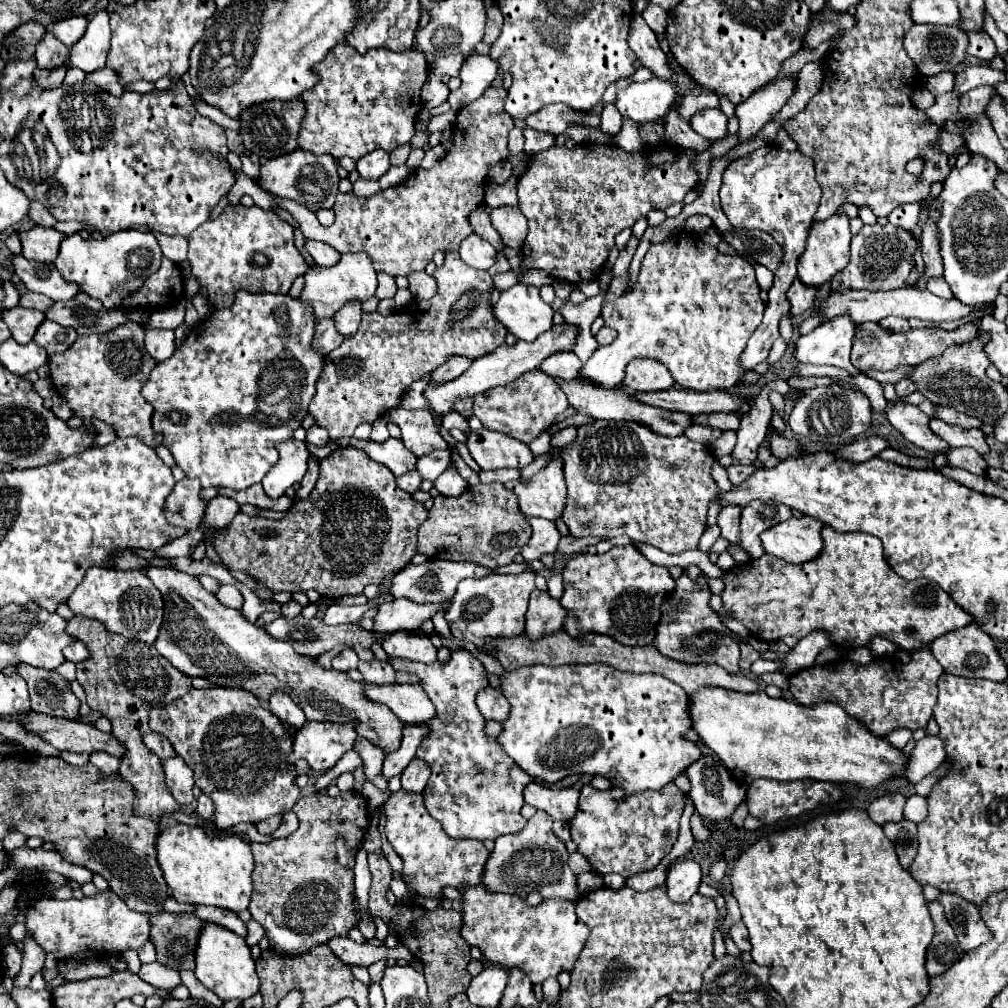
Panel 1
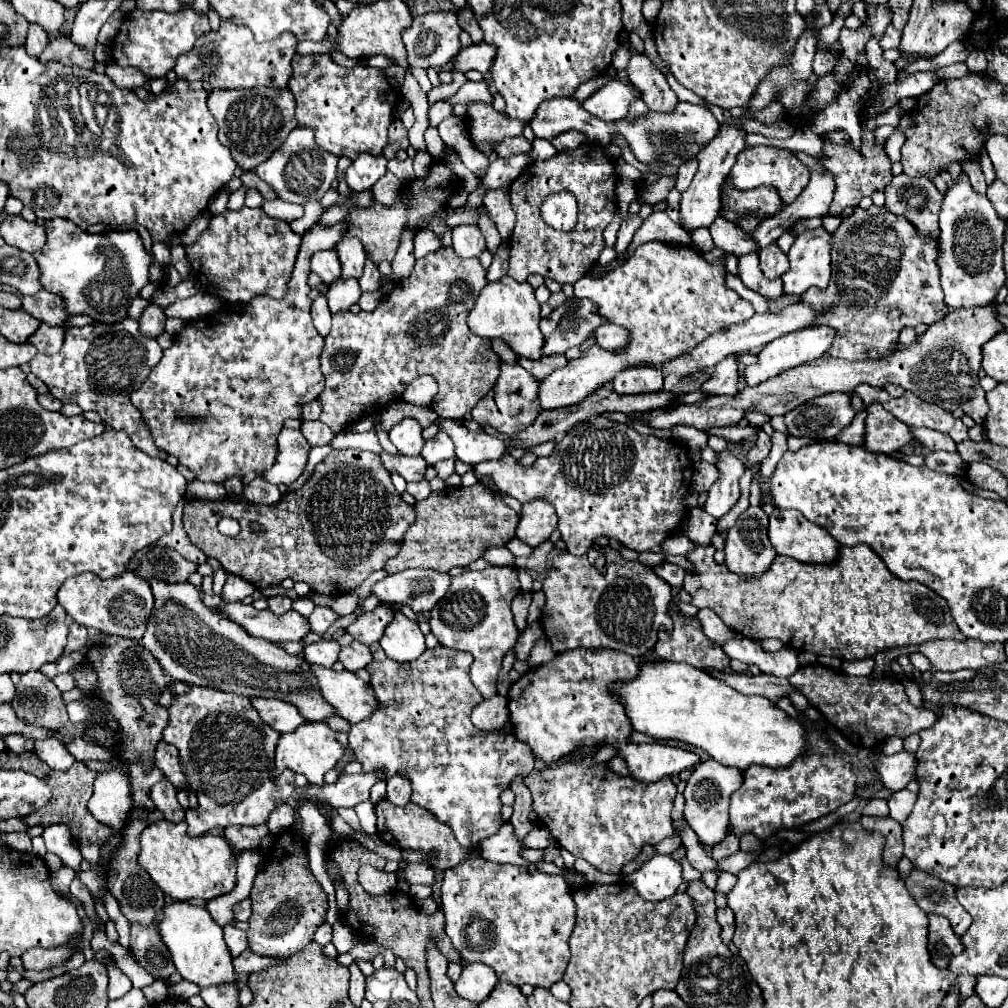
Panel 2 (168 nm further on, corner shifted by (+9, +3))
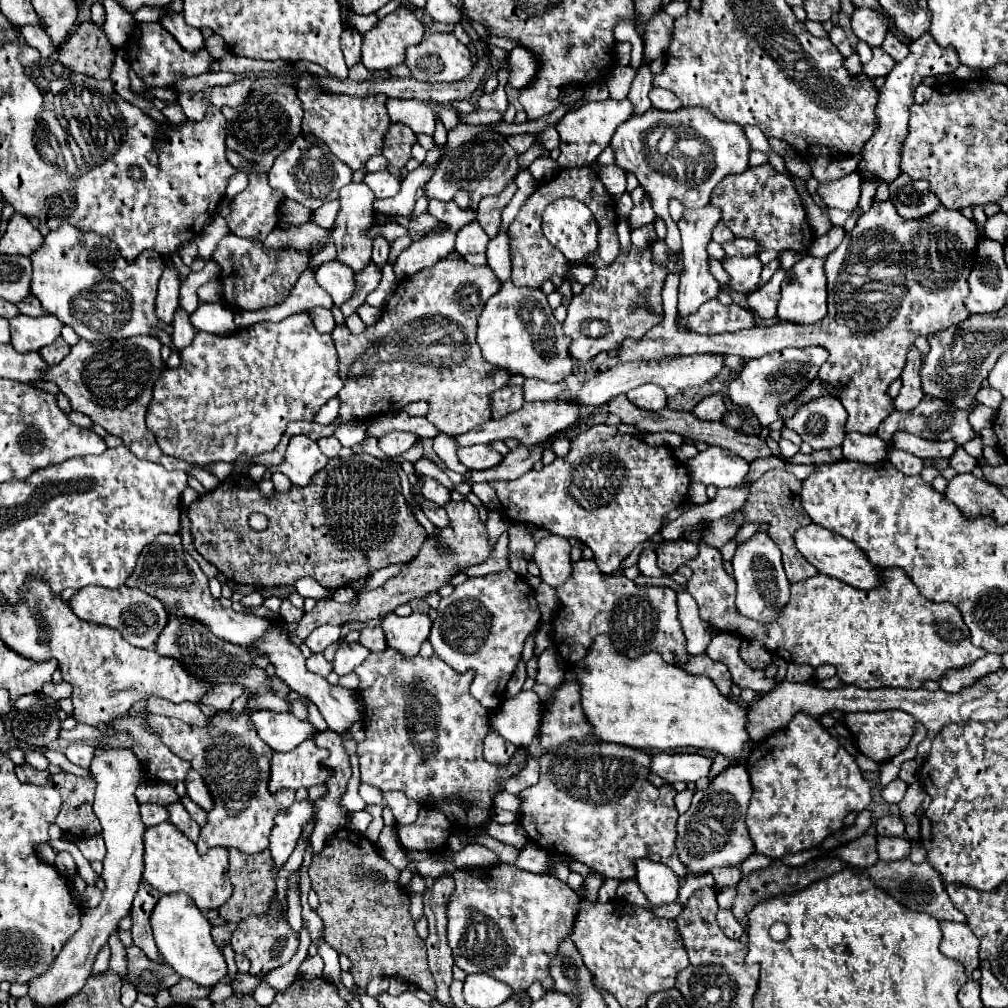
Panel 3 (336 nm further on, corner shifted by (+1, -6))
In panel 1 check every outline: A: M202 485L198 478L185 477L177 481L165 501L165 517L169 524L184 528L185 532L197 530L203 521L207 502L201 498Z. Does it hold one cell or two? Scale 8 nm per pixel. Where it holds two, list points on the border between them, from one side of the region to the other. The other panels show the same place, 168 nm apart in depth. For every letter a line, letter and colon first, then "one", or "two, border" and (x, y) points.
A: one

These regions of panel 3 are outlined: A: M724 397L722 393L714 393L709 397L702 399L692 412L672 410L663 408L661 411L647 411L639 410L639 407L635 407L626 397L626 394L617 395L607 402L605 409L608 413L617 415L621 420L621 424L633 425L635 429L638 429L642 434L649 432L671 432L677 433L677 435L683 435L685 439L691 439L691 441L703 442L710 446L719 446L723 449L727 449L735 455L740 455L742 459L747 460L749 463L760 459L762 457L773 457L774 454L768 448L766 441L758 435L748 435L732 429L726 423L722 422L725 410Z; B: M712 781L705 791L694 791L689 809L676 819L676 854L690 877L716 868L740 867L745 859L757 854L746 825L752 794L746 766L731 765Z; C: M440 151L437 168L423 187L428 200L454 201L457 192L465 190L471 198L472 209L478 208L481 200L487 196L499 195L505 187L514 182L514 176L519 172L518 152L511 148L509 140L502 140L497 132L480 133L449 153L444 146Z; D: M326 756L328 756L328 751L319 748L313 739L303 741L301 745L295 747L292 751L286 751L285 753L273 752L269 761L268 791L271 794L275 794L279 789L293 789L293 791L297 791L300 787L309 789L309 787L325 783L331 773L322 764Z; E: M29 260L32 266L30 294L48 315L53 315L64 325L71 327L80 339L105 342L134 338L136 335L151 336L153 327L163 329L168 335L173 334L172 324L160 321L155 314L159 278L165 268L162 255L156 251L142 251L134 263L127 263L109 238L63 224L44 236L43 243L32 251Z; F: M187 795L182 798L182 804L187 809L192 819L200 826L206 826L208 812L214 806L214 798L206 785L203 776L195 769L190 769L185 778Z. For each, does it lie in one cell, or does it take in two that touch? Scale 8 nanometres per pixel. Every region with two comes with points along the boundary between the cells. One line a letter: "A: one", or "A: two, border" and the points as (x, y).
A: two, border (692, 412), (701, 421), (721, 422)
B: one
C: one
D: one
E: one
F: two, border (187, 794), (194, 802), (208, 811)

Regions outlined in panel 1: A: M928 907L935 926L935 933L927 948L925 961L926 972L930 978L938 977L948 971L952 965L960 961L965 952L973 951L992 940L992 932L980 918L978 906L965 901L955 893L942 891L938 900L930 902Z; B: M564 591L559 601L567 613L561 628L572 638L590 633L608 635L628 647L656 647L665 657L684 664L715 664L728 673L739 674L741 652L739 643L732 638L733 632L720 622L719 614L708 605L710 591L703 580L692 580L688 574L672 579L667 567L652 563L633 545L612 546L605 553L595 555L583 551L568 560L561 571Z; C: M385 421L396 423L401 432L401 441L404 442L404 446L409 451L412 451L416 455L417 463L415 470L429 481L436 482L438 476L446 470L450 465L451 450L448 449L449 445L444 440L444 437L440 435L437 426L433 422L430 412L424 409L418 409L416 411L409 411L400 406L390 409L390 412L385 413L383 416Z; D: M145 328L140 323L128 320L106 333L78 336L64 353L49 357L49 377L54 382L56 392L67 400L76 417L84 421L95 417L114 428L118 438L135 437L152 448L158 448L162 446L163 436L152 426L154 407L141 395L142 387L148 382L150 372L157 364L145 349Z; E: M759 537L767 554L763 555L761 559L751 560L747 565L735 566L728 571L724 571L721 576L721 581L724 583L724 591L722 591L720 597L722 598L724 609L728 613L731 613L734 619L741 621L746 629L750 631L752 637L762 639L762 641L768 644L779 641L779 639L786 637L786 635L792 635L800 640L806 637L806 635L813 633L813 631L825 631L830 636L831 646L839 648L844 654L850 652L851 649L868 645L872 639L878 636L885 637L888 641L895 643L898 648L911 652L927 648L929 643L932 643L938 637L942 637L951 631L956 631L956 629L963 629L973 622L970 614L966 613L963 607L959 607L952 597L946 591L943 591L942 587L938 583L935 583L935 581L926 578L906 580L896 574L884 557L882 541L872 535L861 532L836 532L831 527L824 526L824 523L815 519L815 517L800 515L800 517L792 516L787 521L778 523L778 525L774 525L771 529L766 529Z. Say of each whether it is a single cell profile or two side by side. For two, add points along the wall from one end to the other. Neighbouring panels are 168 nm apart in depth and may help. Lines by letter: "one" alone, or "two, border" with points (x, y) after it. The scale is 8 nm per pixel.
A: two, border (936, 902), (943, 909), (945, 918), (955, 932), (959, 947), (964, 952)
B: two, border (675, 580), (675, 587), (660, 607), (660, 619), (655, 629), (653, 645)
C: two, border (447, 448), (436, 448), (422, 456), (416, 457)
D: one
E: two, border (823, 525), (820, 532), (822, 548), (815, 559), (795, 563), (767, 554)

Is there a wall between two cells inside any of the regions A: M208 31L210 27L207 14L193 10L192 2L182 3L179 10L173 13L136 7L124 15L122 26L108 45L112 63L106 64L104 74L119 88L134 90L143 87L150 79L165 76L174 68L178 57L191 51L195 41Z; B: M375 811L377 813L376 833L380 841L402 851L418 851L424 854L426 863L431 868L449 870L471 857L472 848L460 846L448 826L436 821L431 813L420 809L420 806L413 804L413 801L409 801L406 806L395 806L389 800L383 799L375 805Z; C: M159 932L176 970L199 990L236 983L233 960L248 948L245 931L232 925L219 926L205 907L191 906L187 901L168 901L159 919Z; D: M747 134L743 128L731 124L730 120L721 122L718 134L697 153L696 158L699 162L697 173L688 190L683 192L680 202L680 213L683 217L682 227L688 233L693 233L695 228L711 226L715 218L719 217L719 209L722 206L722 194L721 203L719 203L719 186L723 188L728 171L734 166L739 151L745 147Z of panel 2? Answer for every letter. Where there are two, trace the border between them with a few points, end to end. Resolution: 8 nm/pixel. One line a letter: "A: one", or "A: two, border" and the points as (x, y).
A: two, border (112, 63), (138, 68), (150, 78)
B: one
C: two, border (224, 928), (223, 939), (228, 950), (234, 956)
D: one

